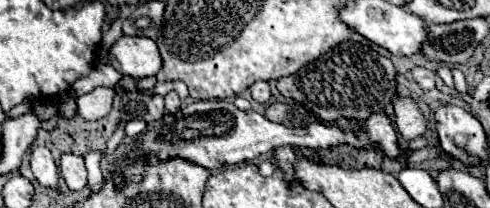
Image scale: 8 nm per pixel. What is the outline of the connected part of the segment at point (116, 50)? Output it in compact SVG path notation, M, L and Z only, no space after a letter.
M120 36L108 52L110 64L132 78L156 76L162 68L162 58L154 40L146 36Z

